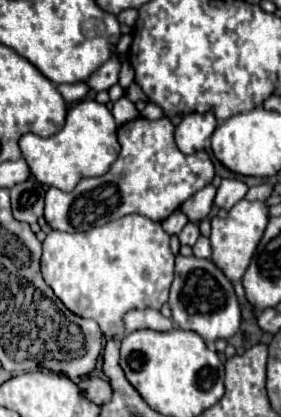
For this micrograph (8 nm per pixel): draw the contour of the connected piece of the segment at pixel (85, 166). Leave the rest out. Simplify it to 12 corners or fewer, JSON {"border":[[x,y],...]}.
{"border":[[81,100],[49,138],[19,146],[37,182],[71,192],[121,152],[117,124]]}

